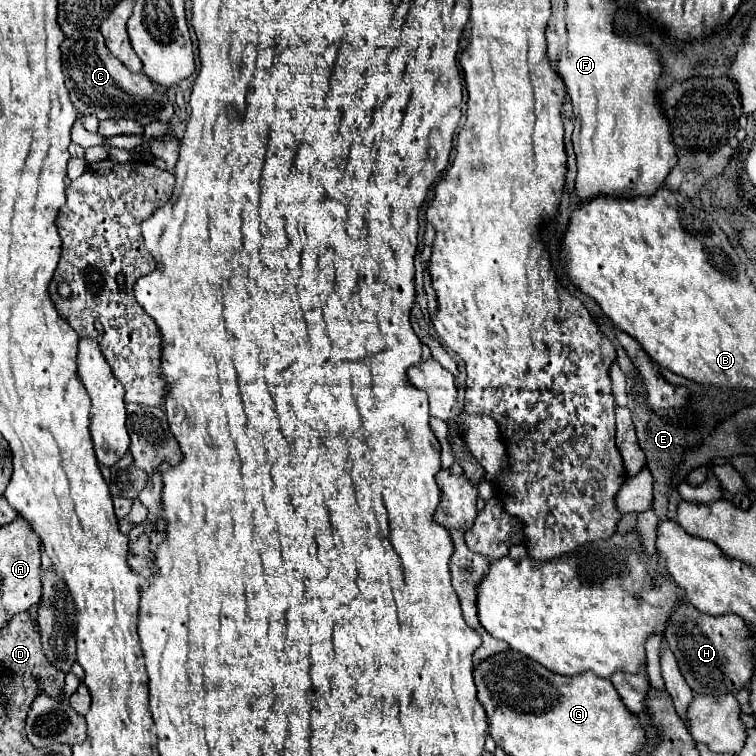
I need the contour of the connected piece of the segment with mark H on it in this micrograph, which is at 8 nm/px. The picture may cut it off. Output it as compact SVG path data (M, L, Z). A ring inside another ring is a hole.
M677 603L665 627L665 641L675 653L687 685L701 695L725 695L749 685L753 677L753 639L749 627L739 615L705 615L693 605Z

